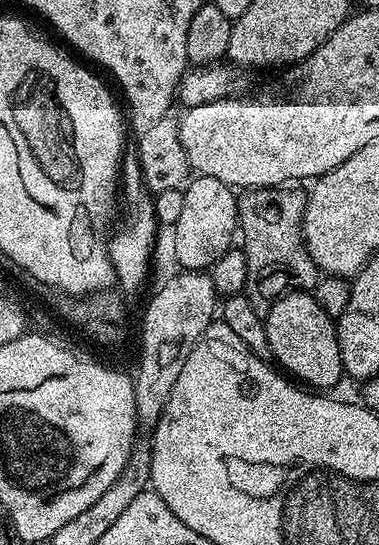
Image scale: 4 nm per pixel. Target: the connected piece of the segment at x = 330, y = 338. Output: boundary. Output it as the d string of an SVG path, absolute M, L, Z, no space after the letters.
M311 292L283 293L273 305L268 306L262 320L272 357L285 374L316 391L332 391L340 377L345 376L342 355L338 351L336 321L322 311Z

